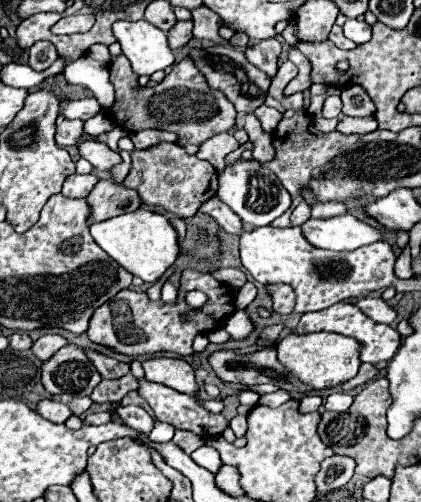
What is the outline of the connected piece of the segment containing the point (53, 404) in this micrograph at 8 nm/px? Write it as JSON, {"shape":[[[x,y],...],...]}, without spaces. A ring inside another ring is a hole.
{"shape":[[[47,398],[37,402],[37,412],[43,418],[47,418],[49,422],[65,422],[71,416],[69,408],[63,402],[59,402],[59,400],[47,400]]]}

